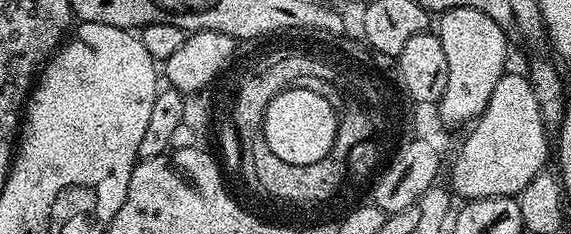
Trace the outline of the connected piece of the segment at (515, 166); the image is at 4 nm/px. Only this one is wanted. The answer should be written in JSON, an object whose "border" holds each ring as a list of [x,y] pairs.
{"border":[[[509,71],[494,86],[488,108],[479,120],[471,125],[468,137],[452,164],[450,188],[465,201],[494,198],[495,196],[519,197],[526,186],[530,186],[539,172],[545,171],[550,160],[550,132],[539,110],[527,75]]]}

